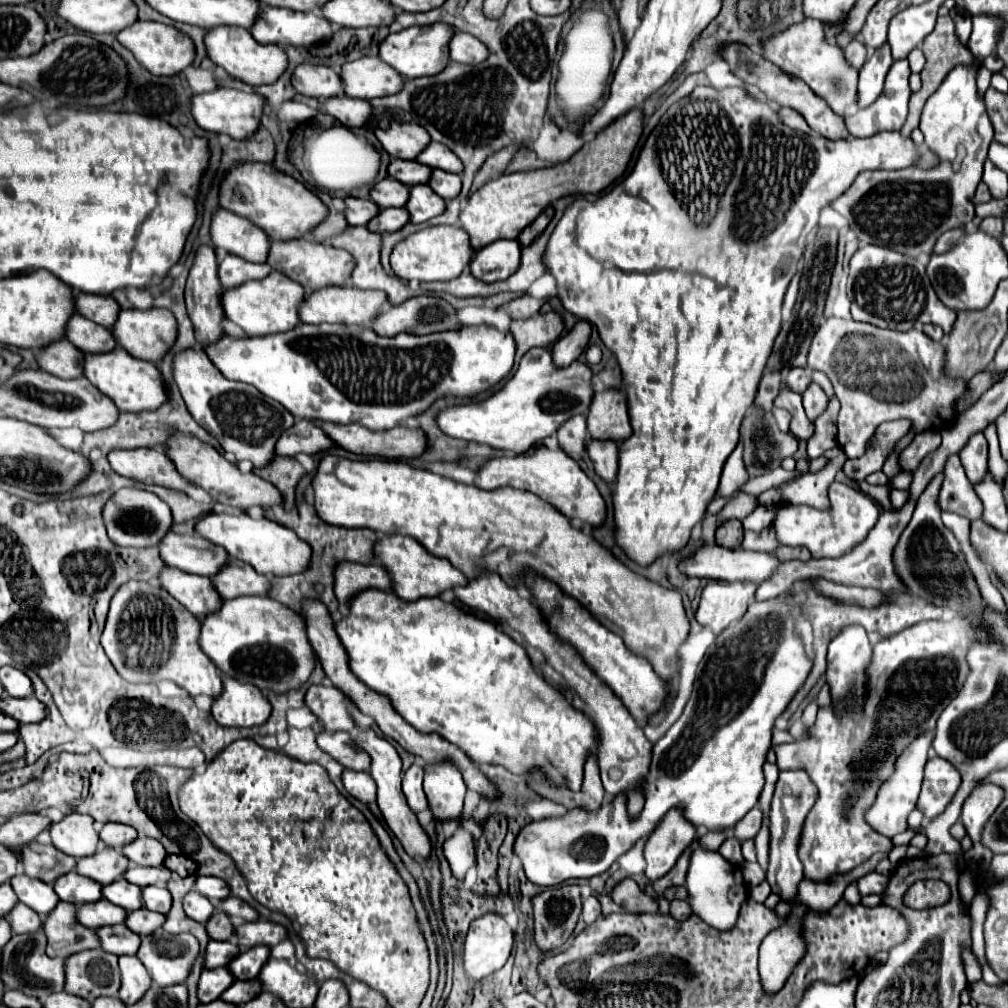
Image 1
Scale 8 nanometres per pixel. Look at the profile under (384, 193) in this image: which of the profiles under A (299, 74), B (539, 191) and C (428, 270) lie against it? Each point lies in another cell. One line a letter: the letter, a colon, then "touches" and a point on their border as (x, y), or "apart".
A: apart
B: apart
C: apart

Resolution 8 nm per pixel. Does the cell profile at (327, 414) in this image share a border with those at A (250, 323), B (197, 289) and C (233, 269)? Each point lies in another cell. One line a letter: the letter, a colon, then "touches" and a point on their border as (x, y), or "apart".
A: touches (275, 332)
B: touches (214, 341)
C: apart

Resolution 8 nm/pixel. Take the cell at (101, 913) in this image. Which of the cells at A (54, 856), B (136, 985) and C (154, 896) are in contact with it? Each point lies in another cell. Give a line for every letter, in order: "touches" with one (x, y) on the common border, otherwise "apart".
A: apart
B: apart
C: apart

